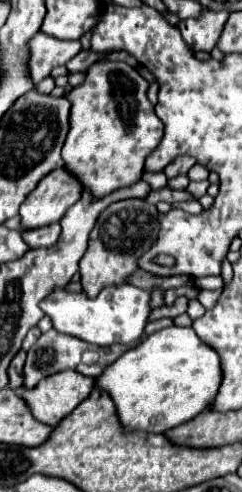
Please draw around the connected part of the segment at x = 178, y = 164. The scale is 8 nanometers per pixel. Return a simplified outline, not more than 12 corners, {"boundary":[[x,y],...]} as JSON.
{"boundary":[[177,157],[165,167],[167,179],[185,175],[195,165],[193,157]]}

